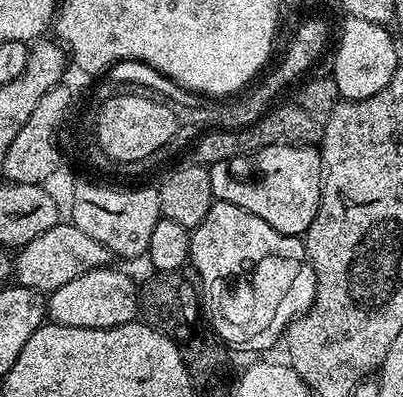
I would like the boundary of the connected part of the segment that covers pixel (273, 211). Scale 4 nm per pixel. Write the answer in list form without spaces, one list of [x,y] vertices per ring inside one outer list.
[[[284,143],[264,145],[258,151],[263,157],[257,154],[259,181],[255,181],[255,185],[235,185],[235,177],[223,169],[223,161],[219,163],[219,169],[213,169],[215,201],[228,201],[257,215],[257,219],[265,219],[273,231],[281,231],[281,235],[286,237],[306,234],[321,203],[323,164],[318,148],[307,143]]]

